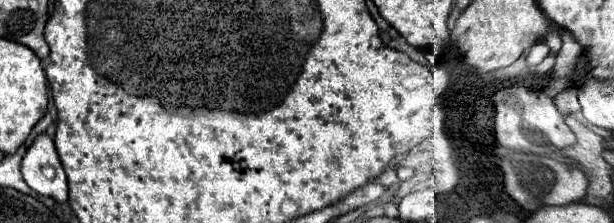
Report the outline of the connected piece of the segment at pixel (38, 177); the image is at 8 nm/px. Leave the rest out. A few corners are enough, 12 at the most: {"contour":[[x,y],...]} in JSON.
{"contour":[[39,134],[21,174],[37,194],[67,200],[67,178],[55,144]]}

